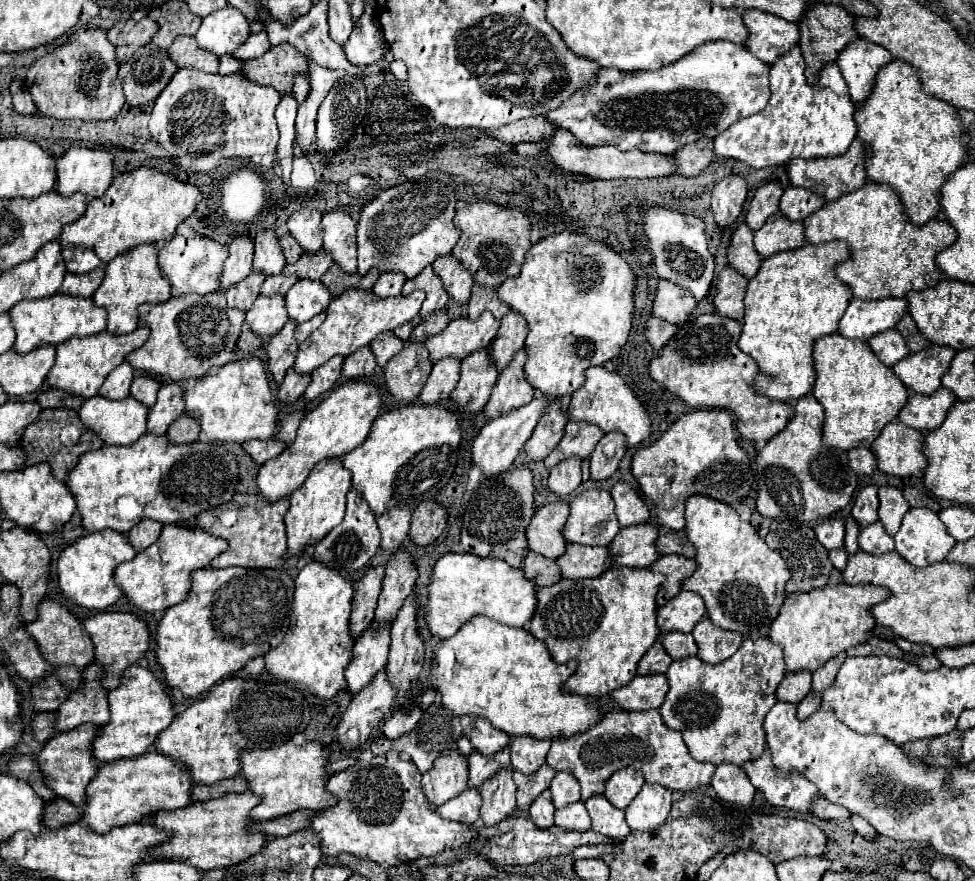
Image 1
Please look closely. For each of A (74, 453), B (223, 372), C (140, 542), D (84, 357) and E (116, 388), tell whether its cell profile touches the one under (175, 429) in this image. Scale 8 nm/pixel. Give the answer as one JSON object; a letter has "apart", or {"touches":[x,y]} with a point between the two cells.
{"A":"apart","B":{"touches":[196,422]},"C":"apart","D":"apart","E":"apart"}

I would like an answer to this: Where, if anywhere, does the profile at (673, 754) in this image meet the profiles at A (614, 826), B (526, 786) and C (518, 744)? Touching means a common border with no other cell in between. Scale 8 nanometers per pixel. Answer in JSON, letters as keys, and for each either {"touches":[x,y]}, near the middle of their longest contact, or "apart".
{"A":{"touches":[593,795]},"B":{"touches":[551,766]},"C":{"touches":[547,753]}}

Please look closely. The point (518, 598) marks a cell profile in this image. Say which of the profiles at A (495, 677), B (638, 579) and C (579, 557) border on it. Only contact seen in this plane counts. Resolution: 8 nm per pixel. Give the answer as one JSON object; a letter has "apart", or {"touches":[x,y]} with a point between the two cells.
{"A":{"touches":[484,616]},"B":{"touches":[535,606]},"C":"apart"}

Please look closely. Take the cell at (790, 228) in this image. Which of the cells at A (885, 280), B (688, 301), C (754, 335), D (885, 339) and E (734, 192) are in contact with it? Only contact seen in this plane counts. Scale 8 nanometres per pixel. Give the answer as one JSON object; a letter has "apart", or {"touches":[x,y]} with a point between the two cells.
{"A":{"touches":[803,231]},"B":"apart","C":{"touches":[784,250]},"D":"apart","E":"apart"}

